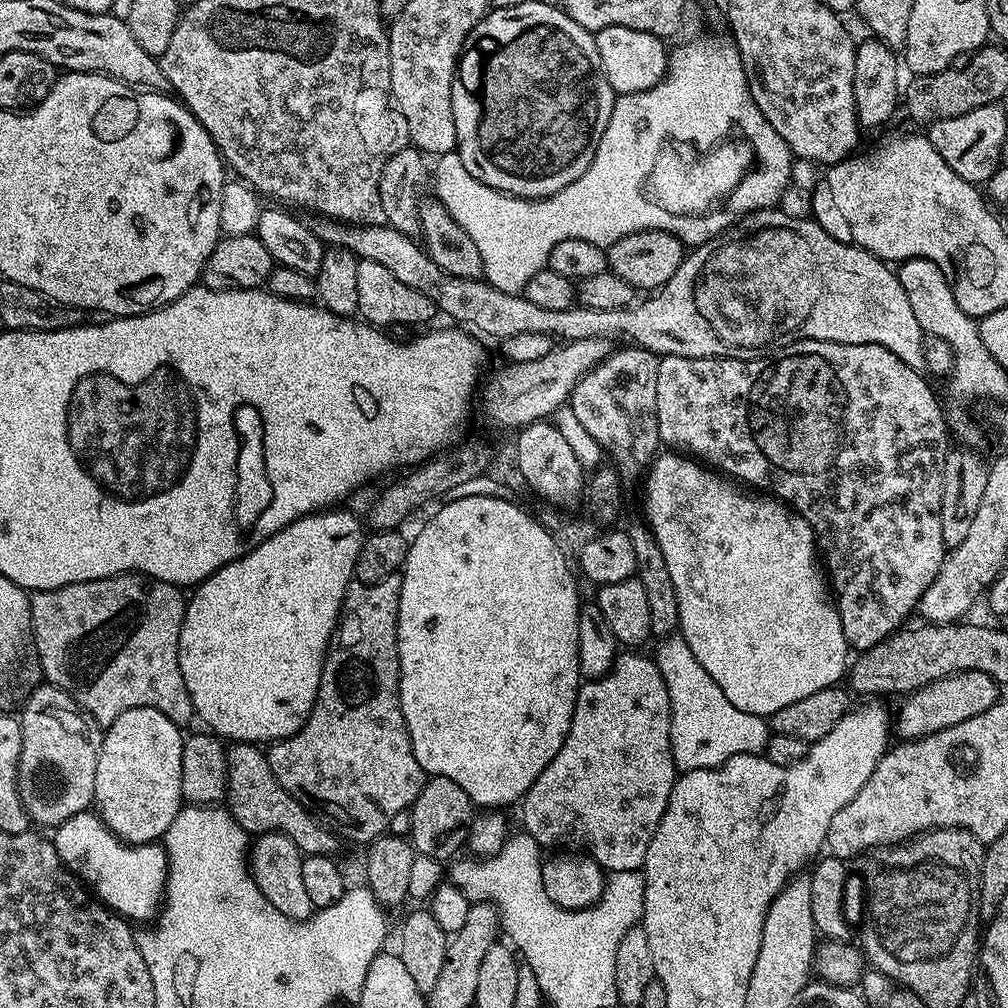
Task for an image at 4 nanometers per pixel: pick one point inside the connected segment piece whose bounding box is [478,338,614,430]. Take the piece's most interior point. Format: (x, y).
(518, 394)

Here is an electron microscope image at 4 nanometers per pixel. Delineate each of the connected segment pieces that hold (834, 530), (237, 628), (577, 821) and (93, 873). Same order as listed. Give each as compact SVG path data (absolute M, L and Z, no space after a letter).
M799 340L781 348L775 354L760 356L757 360L715 360L714 358L682 358L662 356L658 366L658 434L665 449L687 454L715 471L756 490L763 490L775 499L784 501L792 511L797 512L812 527L816 535L816 546L834 593L834 603L840 621L842 634L849 649L857 653L880 644L905 623L911 612L917 611L922 594L938 578L938 570L944 565L946 549L942 542L942 474L944 457L950 451L948 436L950 424L944 421L944 412L936 401L925 377L906 362L902 362L890 350L877 344L839 344L825 340Z
M321 510L311 516L303 516L290 526L278 530L261 544L249 547L244 555L231 560L214 574L210 574L201 584L195 585L193 596L189 595L184 610L182 634L178 638L178 666L182 670L182 678L186 682L186 690L192 699L192 711L201 720L205 729L211 730L217 737L228 742L268 746L277 740L285 740L299 732L318 694L320 675L324 669L324 655L328 652L328 643L332 641L332 633L336 631L336 621L340 618L340 607L349 584L353 583L356 571L356 559L364 545L365 529L360 529L360 520L352 512L344 510Z
M624 650L616 657L610 670L604 676L588 678L581 683L576 691L576 705L570 722L570 730L566 734L566 742L562 742L562 750L554 754L550 766L538 774L534 786L524 795L523 831L529 832L545 849L555 844L564 850L579 850L581 853L593 856L604 869L605 873L621 872L622 870L641 871L644 867L646 850L650 850L650 838L654 838L654 830L658 830L658 822L662 822L662 814L666 814L666 806L670 802L670 790L674 790L674 782L678 769L672 757L670 742L670 696L666 694L666 682L662 682L662 674L658 670L655 659L651 655L643 656L640 650Z
M95 811L74 814L74 818L66 818L51 833L52 845L56 848L58 858L73 876L86 882L100 903L112 909L129 922L136 920L151 921L157 915L164 899L164 883L168 880L168 855L159 843L128 844L120 840L109 830Z

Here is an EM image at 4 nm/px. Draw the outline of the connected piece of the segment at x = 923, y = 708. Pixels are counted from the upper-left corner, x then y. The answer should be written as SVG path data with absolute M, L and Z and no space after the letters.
M962 670L946 678L938 678L903 697L904 705L900 713L894 716L895 735L897 732L901 741L916 740L920 736L929 736L938 730L958 726L966 722L966 718L978 718L978 714L986 714L990 706L1001 703L1000 692L1001 685L990 678L990 674L982 674L982 670Z

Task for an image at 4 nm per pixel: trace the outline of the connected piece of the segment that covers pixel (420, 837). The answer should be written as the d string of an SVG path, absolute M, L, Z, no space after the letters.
M428 776L425 779L422 790L418 794L418 798L412 803L410 809L410 817L408 828L412 847L416 849L421 857L429 856L432 860L448 860L451 861L459 848L465 847L468 839L468 829L472 826L472 817L474 815L474 805L472 799L466 794L466 790L462 790L462 786L458 786L458 782L450 782L450 778L442 778L441 776Z

